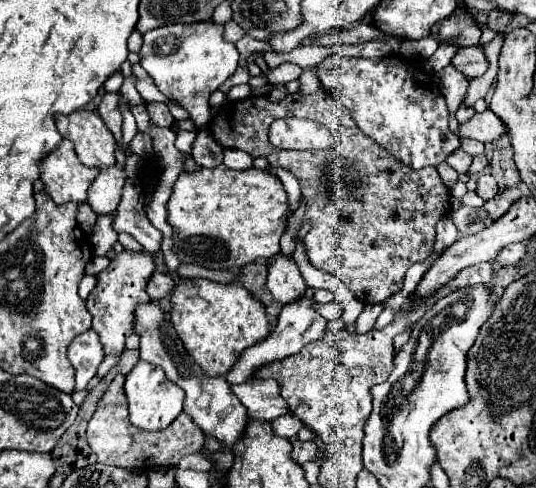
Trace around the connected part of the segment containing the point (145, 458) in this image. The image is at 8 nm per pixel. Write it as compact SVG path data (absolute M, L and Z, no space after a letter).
M118 374L104 396L100 398L92 420L88 422L86 438L94 454L98 456L100 464L112 464L122 468L136 468L136 470L152 470L158 466L176 466L178 460L186 454L194 454L204 444L202 430L192 422L188 414L180 414L166 430L146 432L130 424L128 420L128 402L124 394L124 376Z

